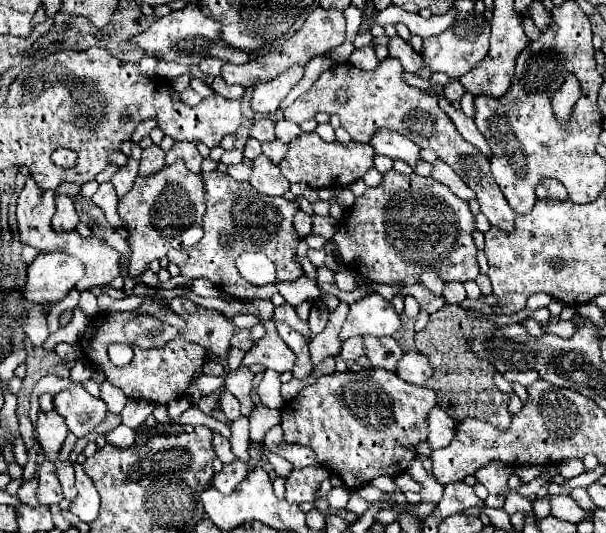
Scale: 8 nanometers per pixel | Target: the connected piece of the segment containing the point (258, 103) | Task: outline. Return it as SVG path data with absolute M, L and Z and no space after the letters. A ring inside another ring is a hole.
M294 66L270 82L256 84L254 94L252 94L252 102L250 102L252 110L260 112L260 114L276 112L282 98L300 82L302 76L304 76L304 66Z

